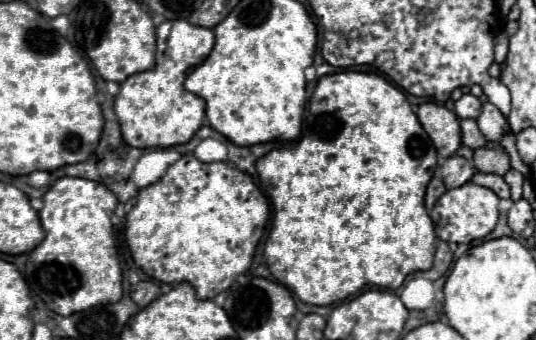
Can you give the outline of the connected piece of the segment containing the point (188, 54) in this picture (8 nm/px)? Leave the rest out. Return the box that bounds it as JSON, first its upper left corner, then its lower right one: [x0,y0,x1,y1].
[115,20,215,148]

